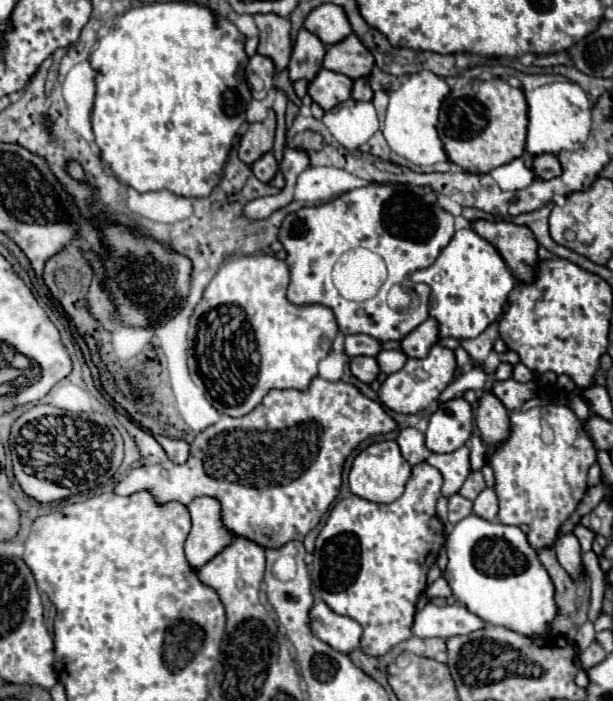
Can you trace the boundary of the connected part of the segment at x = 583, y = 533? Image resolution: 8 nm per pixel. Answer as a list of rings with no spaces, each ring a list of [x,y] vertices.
[[[578,524],[578,526],[574,528],[574,536],[580,540],[582,550],[584,550],[584,552],[588,552],[588,550],[592,548],[592,540],[594,540],[594,536],[596,536],[596,534],[594,534],[592,530],[588,530],[588,528],[584,528],[584,526],[580,526],[580,524]]]

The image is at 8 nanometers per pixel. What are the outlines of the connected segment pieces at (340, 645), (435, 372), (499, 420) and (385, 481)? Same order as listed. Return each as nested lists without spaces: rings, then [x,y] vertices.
[[[314,602],[308,616],[312,632],[334,650],[348,654],[358,648],[362,626],[356,620],[332,612],[324,602]]]
[[[432,346],[426,358],[422,358],[422,360],[410,358],[410,360],[406,360],[406,364],[404,364],[402,370],[390,374],[382,382],[382,386],[378,390],[378,398],[392,412],[400,412],[400,414],[416,414],[416,412],[422,412],[450,384],[450,380],[454,378],[454,372],[456,372],[454,352],[448,350],[448,348],[442,348],[442,346]]]
[[[484,390],[480,400],[478,400],[476,424],[478,424],[478,430],[482,434],[482,440],[490,448],[498,446],[510,434],[508,410],[504,408],[504,404],[490,390]]]
[[[382,440],[374,442],[368,448],[364,448],[352,462],[350,474],[348,474],[348,486],[350,492],[370,500],[370,502],[394,502],[402,496],[404,486],[412,474],[412,466],[402,458],[400,448],[394,440]]]

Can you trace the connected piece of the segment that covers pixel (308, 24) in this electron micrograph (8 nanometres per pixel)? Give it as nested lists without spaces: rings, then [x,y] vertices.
[[[320,4],[318,8],[314,8],[306,16],[304,28],[316,34],[326,46],[336,44],[342,38],[346,38],[348,34],[352,34],[352,28],[348,24],[344,10],[336,4]]]

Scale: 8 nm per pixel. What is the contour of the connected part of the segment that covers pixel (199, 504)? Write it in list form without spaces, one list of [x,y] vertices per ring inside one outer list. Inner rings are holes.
[[[210,496],[196,498],[188,504],[192,528],[186,538],[186,558],[192,568],[204,566],[220,553],[236,536],[220,522],[220,504]]]

